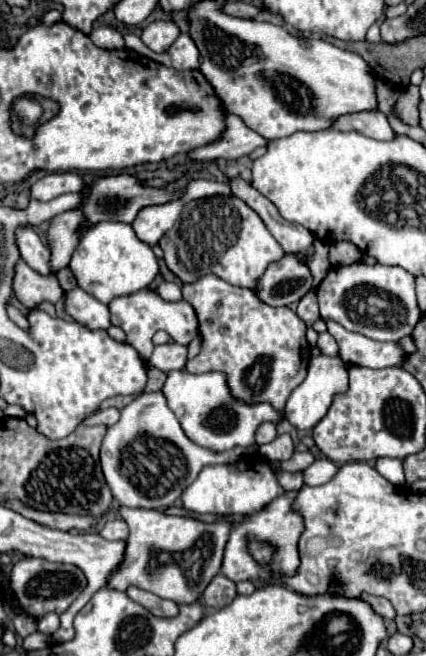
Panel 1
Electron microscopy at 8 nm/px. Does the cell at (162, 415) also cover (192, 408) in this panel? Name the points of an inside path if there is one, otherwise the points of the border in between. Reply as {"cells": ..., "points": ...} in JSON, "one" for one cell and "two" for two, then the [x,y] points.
{"cells":"two","points":[[161,391],[167,400],[169,409],[175,413],[185,435],[191,441],[198,443],[209,451],[227,451]]}

